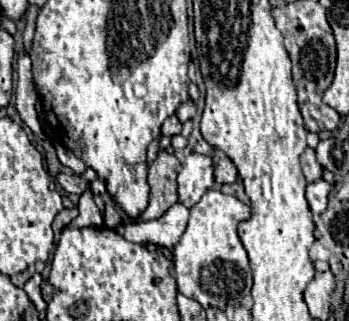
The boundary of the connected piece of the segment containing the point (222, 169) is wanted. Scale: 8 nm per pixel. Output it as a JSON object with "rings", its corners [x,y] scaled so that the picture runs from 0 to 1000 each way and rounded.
{"rings":[[[616,477],[616,576],[633,583],[645,570],[673,570],[679,564],[679,526],[656,495],[633,495],[633,477]]]}

